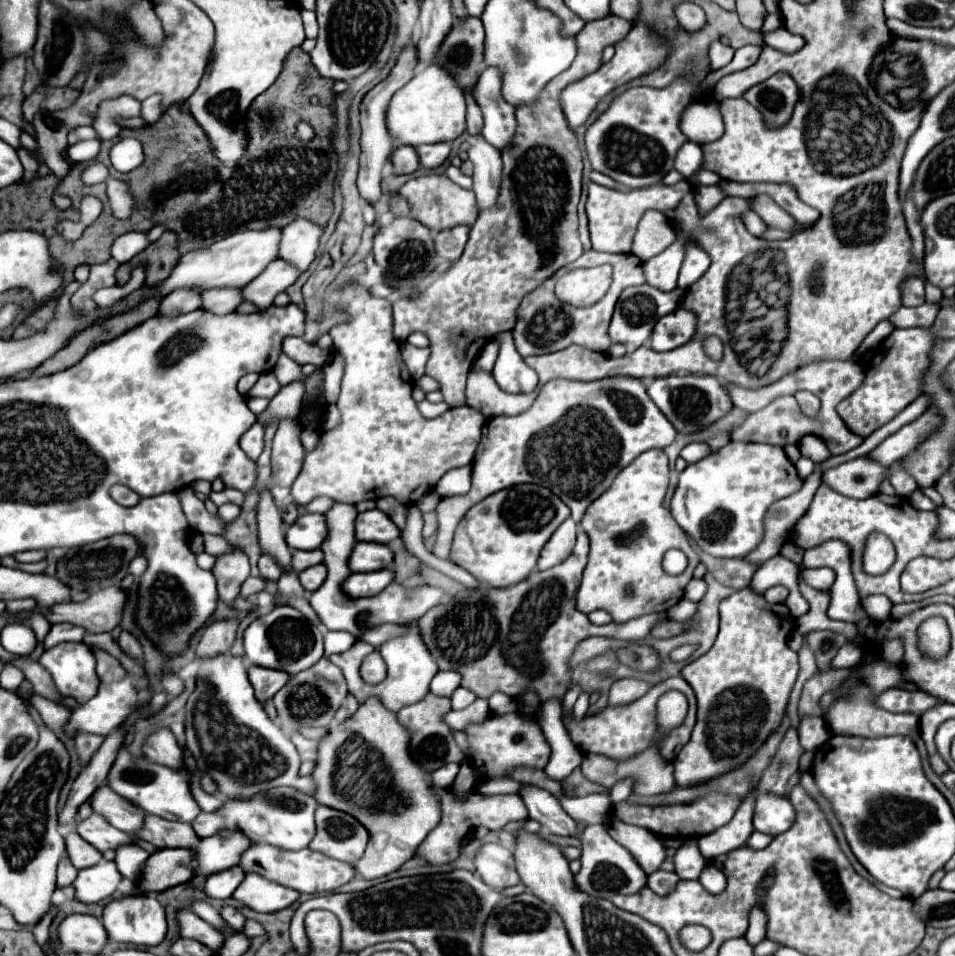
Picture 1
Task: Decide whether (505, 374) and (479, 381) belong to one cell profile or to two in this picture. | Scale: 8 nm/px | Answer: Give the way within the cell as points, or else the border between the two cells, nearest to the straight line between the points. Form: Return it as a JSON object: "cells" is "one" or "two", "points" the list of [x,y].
{"cells":"two","points":[[492,374],[493,378],[495,379],[495,382],[497,382],[497,384],[505,392],[511,394],[528,394],[538,390]]}

